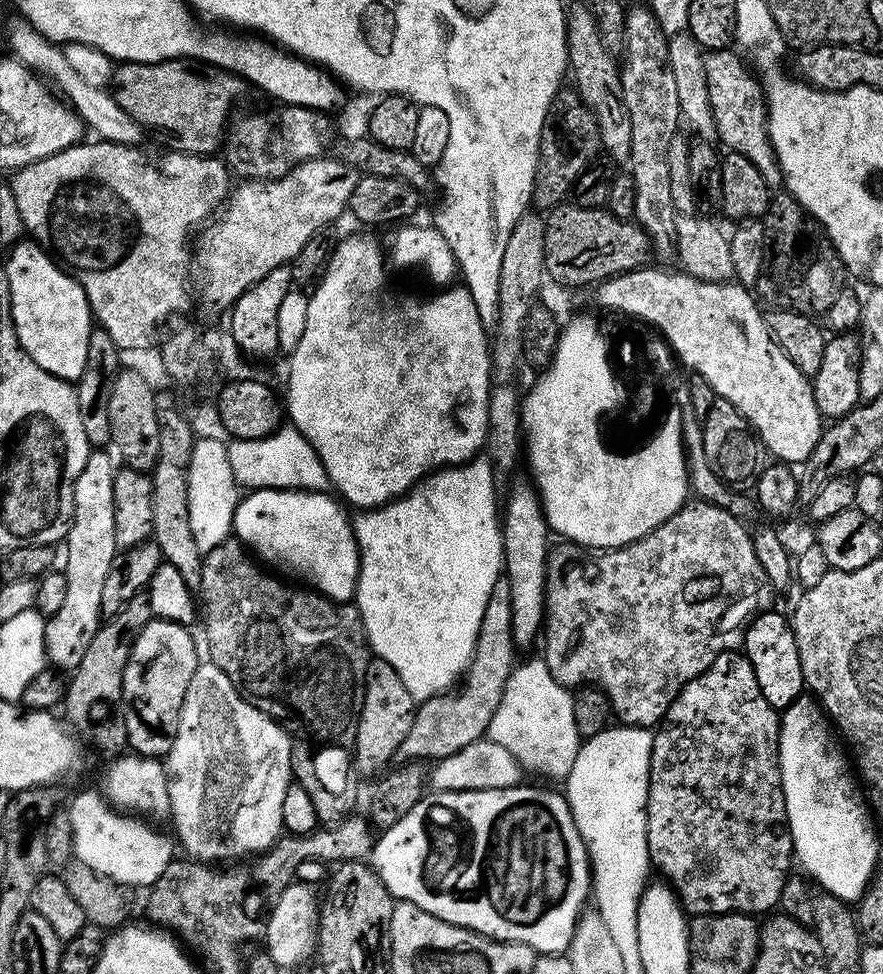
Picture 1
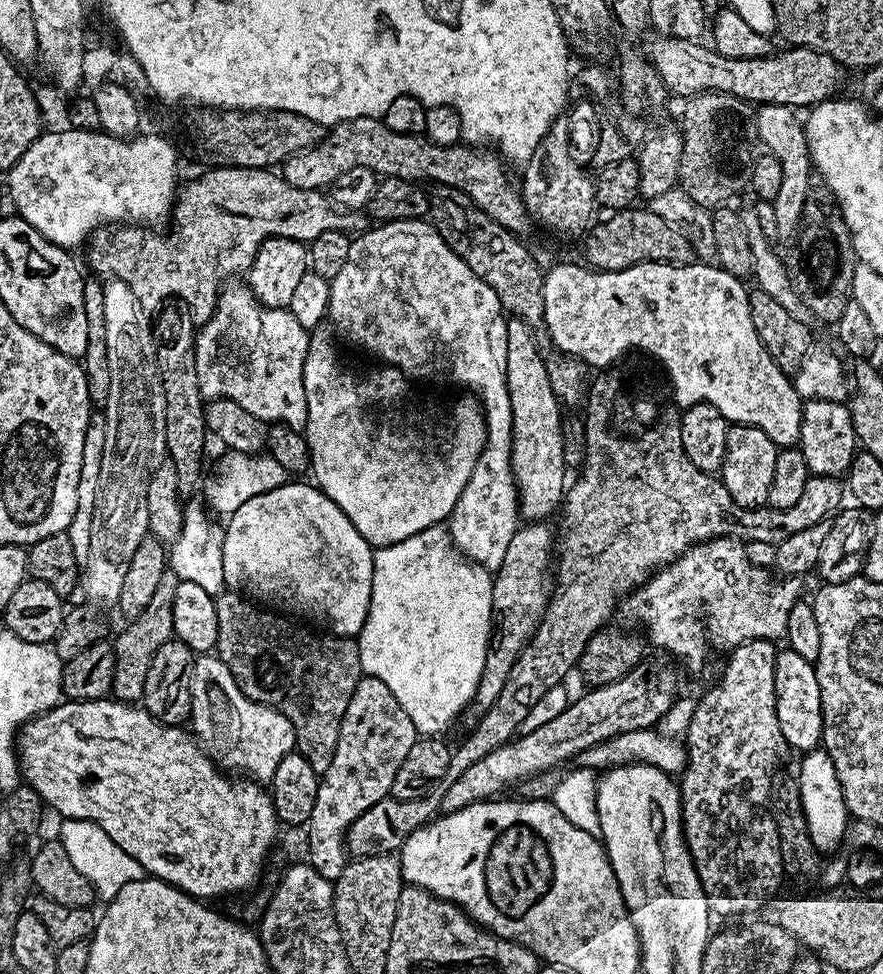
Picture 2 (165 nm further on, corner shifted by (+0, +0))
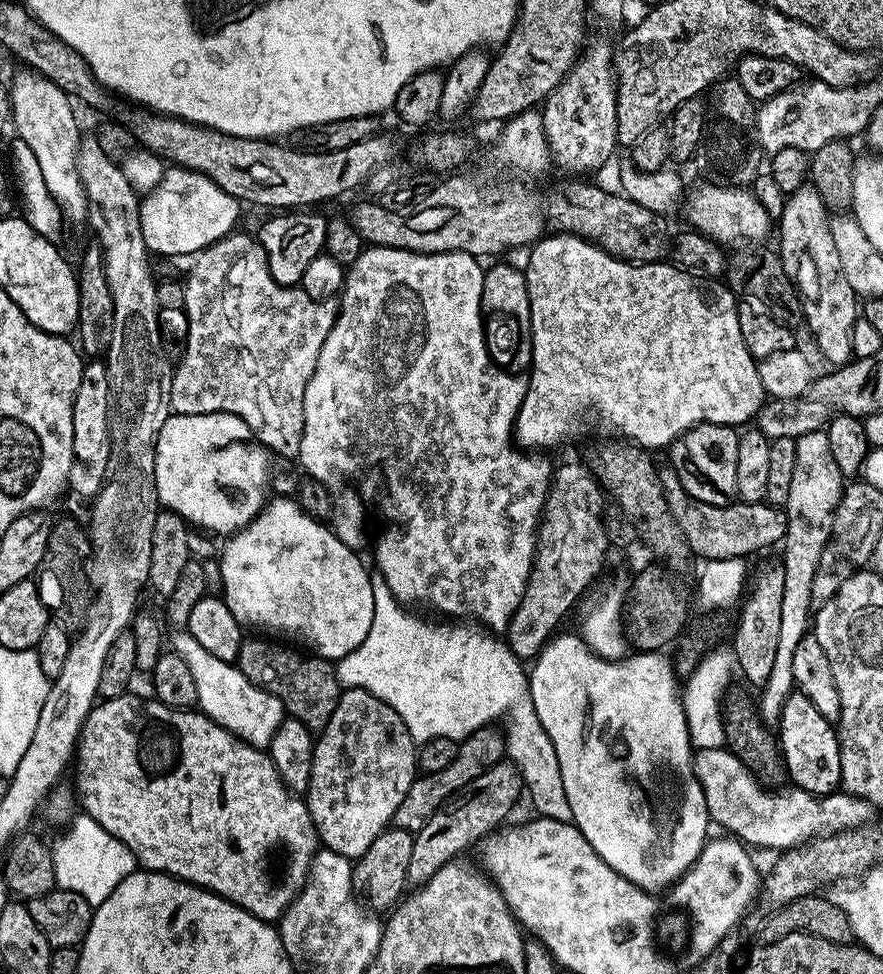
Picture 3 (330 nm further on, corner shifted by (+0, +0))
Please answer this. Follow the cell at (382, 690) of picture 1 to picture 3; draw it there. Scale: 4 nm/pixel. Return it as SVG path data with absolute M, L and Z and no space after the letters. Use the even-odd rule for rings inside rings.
M344 688L334 706L334 714L330 714L326 726L318 733L315 745L310 786L306 793L308 813L316 827L319 843L334 850L334 854L342 854L355 862L370 850L374 838L392 824L394 810L402 806L402 798L406 798L415 782L418 775L417 741L413 740L410 730L406 730L406 722L402 722L399 714L386 706L386 702L361 688Z

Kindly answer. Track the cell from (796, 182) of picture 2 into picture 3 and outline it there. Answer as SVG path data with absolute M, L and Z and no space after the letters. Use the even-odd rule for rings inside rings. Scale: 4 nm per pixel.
M811 183L803 184L798 191L791 193L784 201L784 209L778 221L778 232L780 228L780 248L778 247L778 255L780 257L780 264L786 270L786 274L792 280L792 284L796 288L796 294L800 298L800 305L804 311L803 323L808 324L808 328L812 331L812 336L816 339L816 348L829 360L829 365L843 366L853 359L852 355L852 331L854 330L854 322L858 319L858 297L856 291L850 286L850 282L846 282L846 274L842 274L842 262L838 258L838 249L834 247L834 240L828 229L828 212L823 198L818 194L818 190L812 187Z

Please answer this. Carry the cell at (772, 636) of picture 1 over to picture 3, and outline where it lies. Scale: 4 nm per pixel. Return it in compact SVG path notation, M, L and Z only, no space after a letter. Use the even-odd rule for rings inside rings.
M793 690L782 706L778 727L778 743L787 779L795 787L815 796L829 796L837 791L841 787L840 738L833 721L822 718L810 698L803 696L799 690Z

